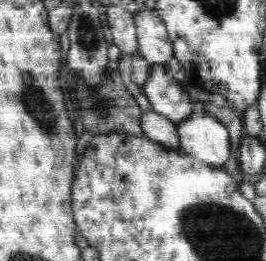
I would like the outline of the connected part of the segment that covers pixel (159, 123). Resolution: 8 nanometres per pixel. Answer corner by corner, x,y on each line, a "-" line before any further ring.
149,111
142,114
140,125
144,135
165,148
180,150
179,136
175,124
166,116

